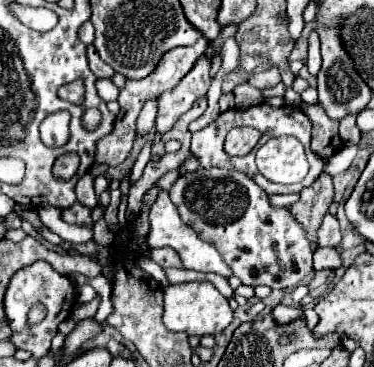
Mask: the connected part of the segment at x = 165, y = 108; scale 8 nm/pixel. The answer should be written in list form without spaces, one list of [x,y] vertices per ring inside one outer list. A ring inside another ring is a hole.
[[[210,60],[196,62],[193,69],[173,90],[158,97],[158,113],[155,120],[157,133],[161,133],[161,135],[167,133],[181,117],[179,111],[187,111],[189,107],[193,107],[193,103],[197,99],[207,95],[209,85],[211,85],[210,69]]]

